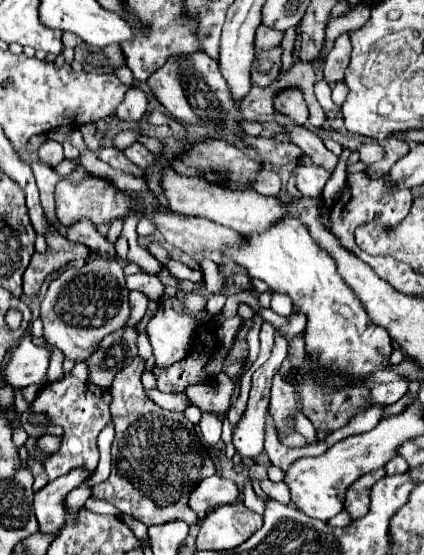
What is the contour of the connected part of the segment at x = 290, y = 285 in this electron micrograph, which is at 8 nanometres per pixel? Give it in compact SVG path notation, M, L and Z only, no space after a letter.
M283 219L265 233L249 235L247 243L243 247L227 249L225 255L231 261L235 261L237 265L241 265L249 273L249 277L261 279L273 291L285 293L293 299L293 307L297 307L297 311L307 317L307 327L303 331L305 357L335 357L335 361L331 361L327 369L341 373L345 379L345 385L335 389L325 383L317 383L307 371L303 371L303 373L291 371L289 377L283 377L281 373L277 373L273 377L271 407L269 407L269 413L271 413L275 429L277 429L277 437L281 439L289 433L295 433L295 417L299 411L315 425L317 431L325 431L325 433L333 433L333 431L345 427L353 415L367 411L371 407L371 389L365 385L365 379L369 375L373 375L375 371L389 367L389 357L393 353L393 341L383 327L375 325L369 319L369 315L367 315L365 307L361 305L361 301L357 299L357 295L353 295L353 291L349 291L349 287L345 287L343 279L337 275L335 261L321 247L317 247L317 243L307 233L305 225L299 219Z

